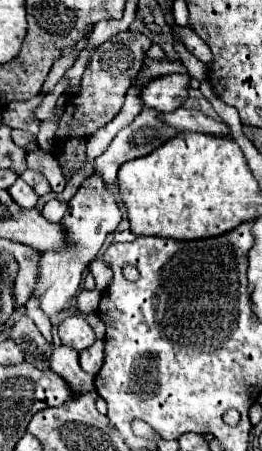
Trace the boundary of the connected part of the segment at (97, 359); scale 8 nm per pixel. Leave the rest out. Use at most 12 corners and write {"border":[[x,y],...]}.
{"border":[[103,341],[79,353],[85,373],[97,375],[103,365]]}

